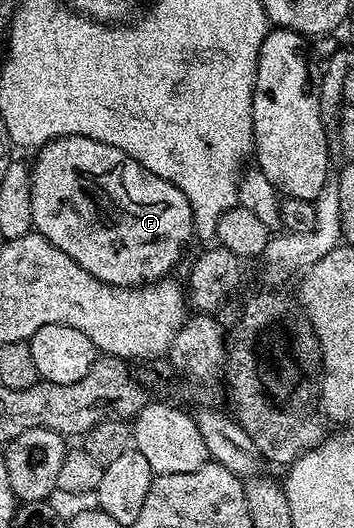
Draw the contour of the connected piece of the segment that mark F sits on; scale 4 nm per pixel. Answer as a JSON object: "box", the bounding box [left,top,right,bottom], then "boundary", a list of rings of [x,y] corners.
{"box":[31,137,193,287],"boundary":[[[60,137],[49,145],[40,146],[31,162],[32,170],[32,224],[35,232],[43,235],[58,251],[66,251],[78,267],[102,283],[117,287],[143,287],[167,278],[180,261],[184,244],[193,240],[192,208],[166,179],[146,171],[130,155],[98,143],[98,139]]]}

